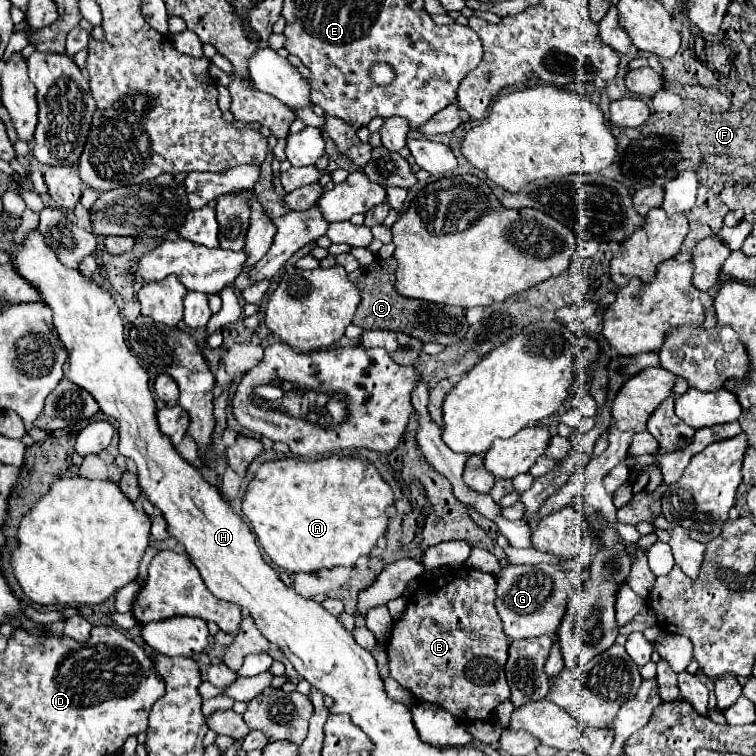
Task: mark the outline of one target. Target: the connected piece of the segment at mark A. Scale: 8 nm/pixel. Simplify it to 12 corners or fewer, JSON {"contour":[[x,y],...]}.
{"contour":[[371,461],[263,463],[243,513],[289,573],[355,567],[387,531]]}

